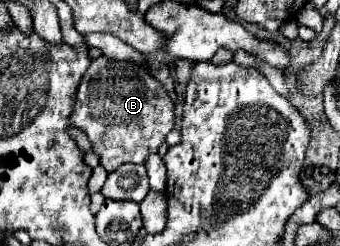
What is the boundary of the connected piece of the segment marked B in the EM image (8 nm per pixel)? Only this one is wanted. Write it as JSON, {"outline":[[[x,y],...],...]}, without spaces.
{"outline":[[[98,57],[80,81],[70,121],[88,135],[100,155],[100,165],[110,173],[124,163],[144,163],[148,155],[158,153],[158,147],[174,129],[174,117],[170,95],[148,69],[130,61]]]}

